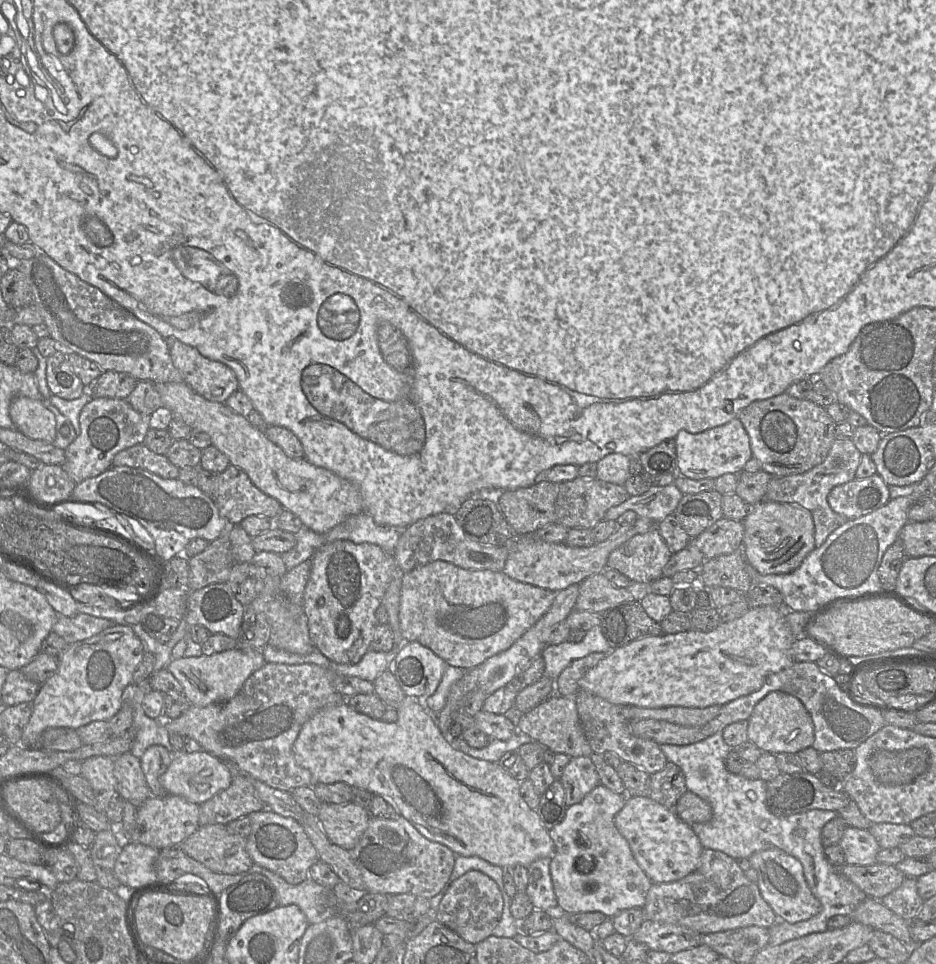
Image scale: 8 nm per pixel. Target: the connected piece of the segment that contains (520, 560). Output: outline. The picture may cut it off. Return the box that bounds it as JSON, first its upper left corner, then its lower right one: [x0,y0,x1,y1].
[503,517,658,592]

